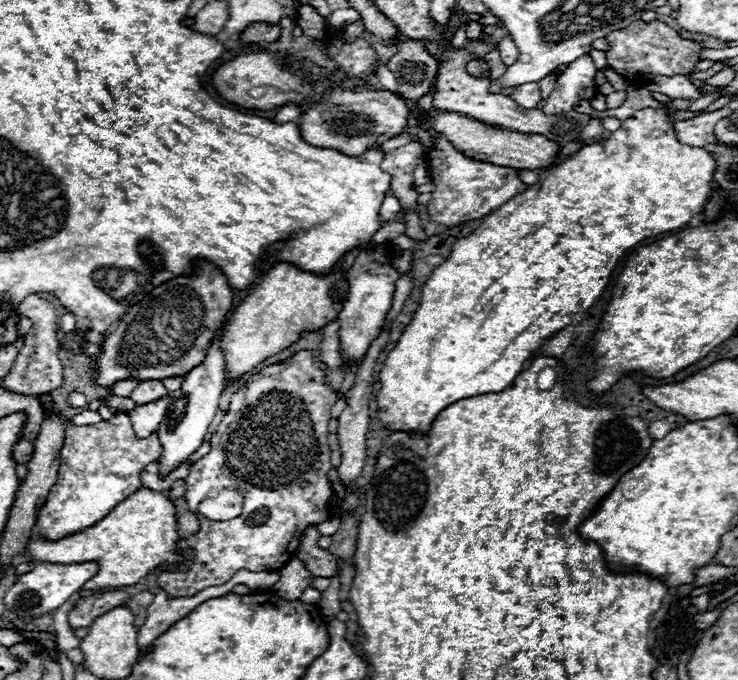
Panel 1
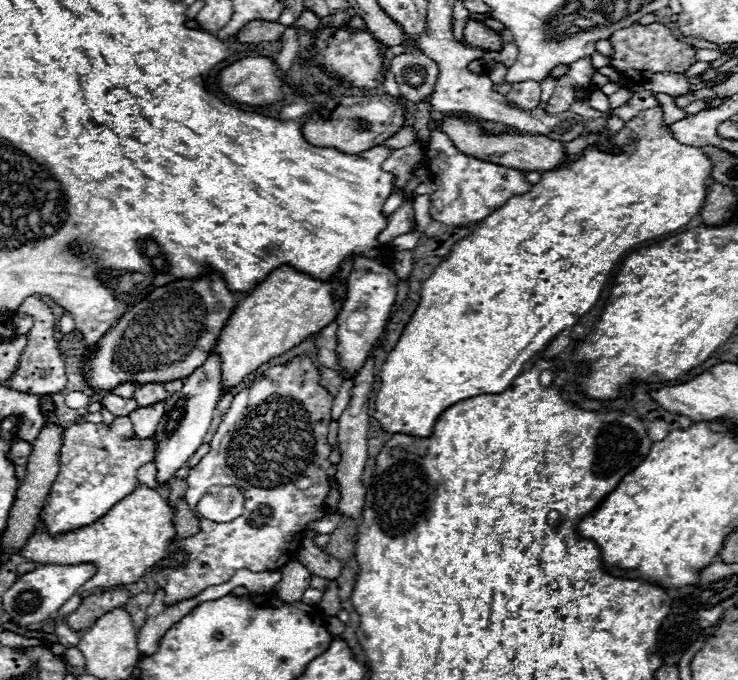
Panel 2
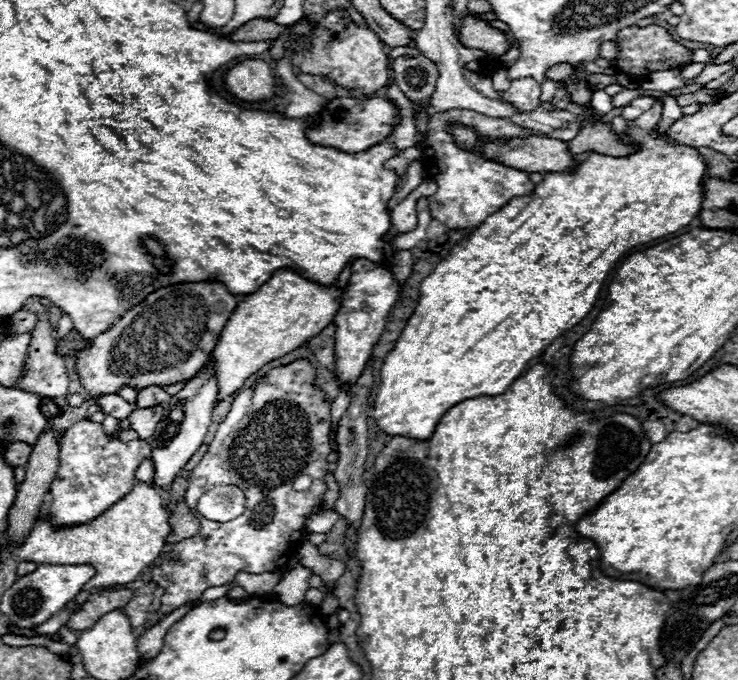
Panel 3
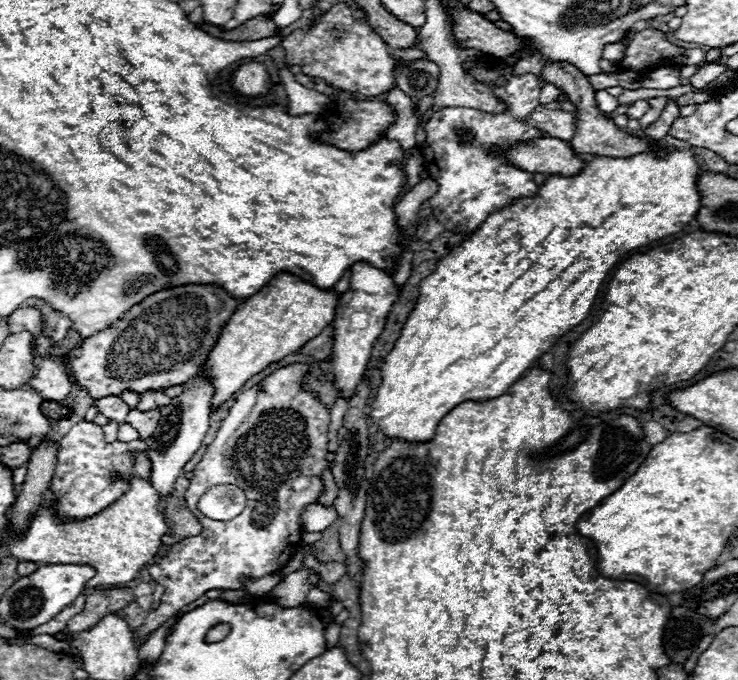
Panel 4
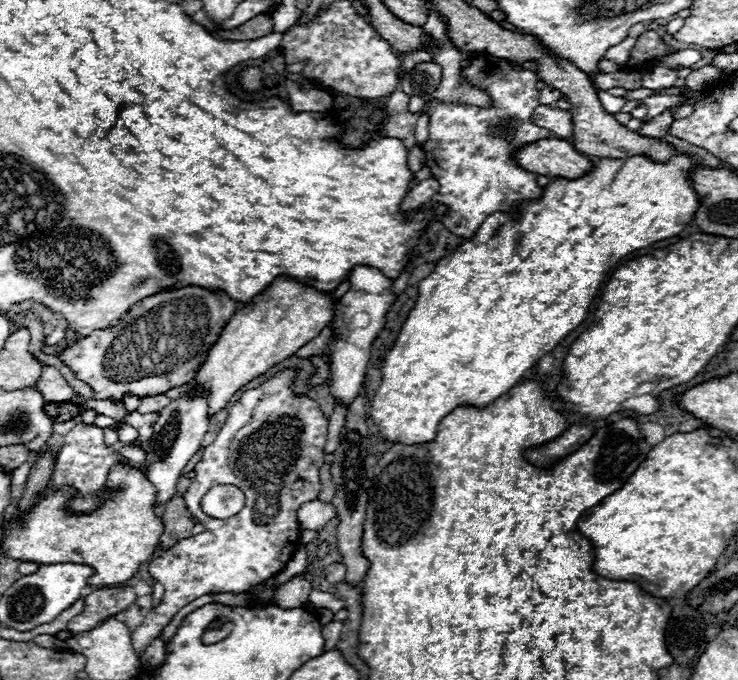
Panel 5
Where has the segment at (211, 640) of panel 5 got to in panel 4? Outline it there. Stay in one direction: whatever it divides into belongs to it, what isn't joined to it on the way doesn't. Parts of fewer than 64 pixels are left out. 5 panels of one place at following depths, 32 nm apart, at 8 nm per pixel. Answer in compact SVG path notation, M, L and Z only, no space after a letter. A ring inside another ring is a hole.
M219 624L210 629L206 635L206 642L219 642L222 641L230 632L228 624Z

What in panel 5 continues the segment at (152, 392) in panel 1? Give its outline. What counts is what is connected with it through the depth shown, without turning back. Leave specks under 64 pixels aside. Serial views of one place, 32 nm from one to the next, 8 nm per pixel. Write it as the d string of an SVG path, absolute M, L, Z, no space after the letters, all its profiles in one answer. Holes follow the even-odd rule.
M156 394L156 396L144 396L140 406L138 406L138 412L142 414L148 414L148 412L160 412L164 406L170 404L170 398L164 396L164 394Z

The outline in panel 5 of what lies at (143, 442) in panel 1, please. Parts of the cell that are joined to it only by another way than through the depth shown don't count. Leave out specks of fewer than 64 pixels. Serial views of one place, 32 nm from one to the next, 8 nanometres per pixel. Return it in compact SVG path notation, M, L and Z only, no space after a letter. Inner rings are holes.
M76 424L62 440L62 448L58 452L58 460L56 460L56 468L54 468L54 476L52 476L52 486L60 488L60 486L70 486L76 490L76 496L68 500L66 510L70 514L92 514L94 510L98 510L100 506L104 506L112 496L114 490L104 492L106 480L108 480L108 472L112 466L116 464L124 464L130 466L128 458L122 456L122 448L124 446L138 446L142 448L142 444L138 442L130 442L130 444L114 444L114 446L106 446L104 444L104 432L100 426L96 424Z

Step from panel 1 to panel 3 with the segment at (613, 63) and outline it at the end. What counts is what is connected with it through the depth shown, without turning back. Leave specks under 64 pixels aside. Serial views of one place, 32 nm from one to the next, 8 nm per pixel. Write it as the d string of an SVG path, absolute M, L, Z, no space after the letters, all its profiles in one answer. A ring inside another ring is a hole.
M656 24L646 26L646 28L630 26L628 30L620 30L614 44L618 46L618 56L616 56L616 60L612 60L612 64L620 72L626 72L626 74L632 74L636 70L638 72L642 72L642 70L648 70L648 72L682 70L688 64L692 64L692 50L678 44L676 40L672 40L670 32L666 28L662 28L662 26L656 26Z

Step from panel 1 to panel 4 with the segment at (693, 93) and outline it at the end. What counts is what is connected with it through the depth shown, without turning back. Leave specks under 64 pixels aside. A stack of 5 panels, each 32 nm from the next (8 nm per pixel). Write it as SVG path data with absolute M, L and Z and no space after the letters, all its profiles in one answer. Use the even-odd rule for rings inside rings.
M658 68L642 78L642 88L652 88L652 90L668 90L680 86L680 72L672 68Z

